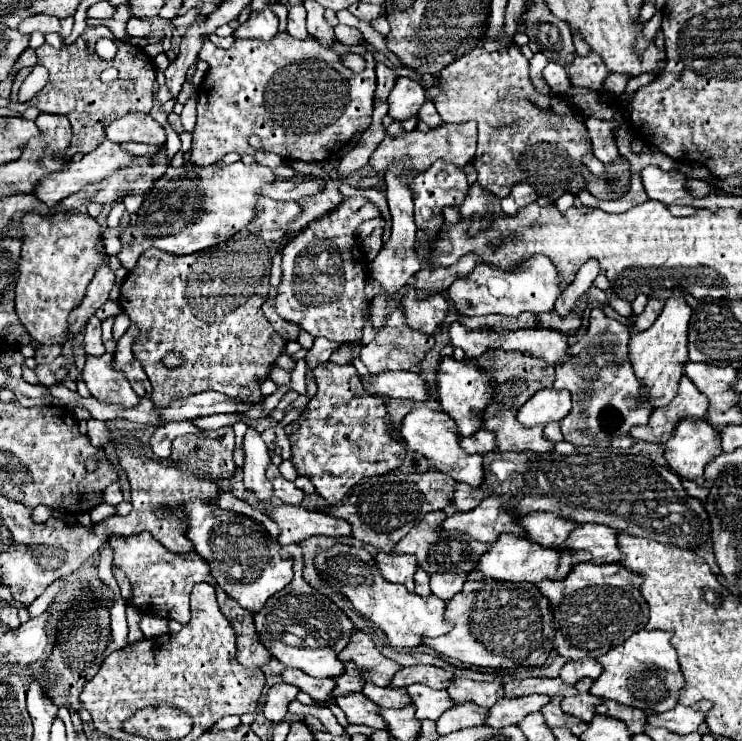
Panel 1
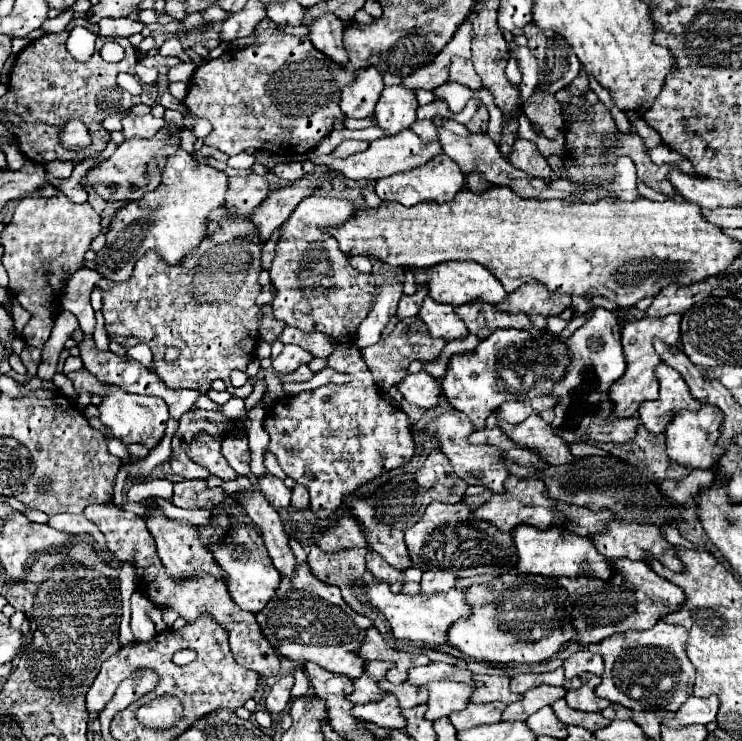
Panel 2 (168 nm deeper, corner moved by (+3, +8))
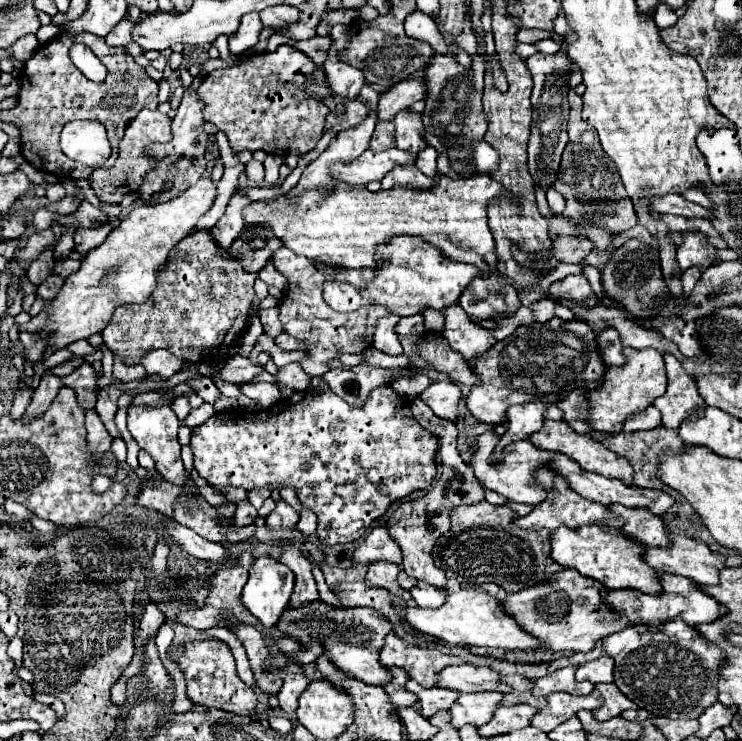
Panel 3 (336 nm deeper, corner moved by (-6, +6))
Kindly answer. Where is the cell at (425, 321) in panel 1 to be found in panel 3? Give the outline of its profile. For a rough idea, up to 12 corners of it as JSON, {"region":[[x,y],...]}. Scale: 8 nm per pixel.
{"region":[[459,305],[445,307],[441,335],[467,361],[495,345]]}

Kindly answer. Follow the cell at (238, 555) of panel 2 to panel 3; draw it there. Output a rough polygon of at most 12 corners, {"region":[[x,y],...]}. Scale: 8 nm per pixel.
{"region":[[269,555],[253,561],[241,601],[273,627],[295,587]]}

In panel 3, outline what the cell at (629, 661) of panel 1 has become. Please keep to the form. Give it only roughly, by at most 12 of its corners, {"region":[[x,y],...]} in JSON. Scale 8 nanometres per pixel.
{"region":[[681,619],[603,637],[637,707],[697,719],[723,653]]}

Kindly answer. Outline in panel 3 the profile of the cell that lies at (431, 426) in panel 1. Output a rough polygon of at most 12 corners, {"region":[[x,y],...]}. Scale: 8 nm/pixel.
{"region":[[495,431],[475,439],[469,465],[485,489],[537,505],[545,491],[533,473],[551,453],[515,441],[493,463]]}

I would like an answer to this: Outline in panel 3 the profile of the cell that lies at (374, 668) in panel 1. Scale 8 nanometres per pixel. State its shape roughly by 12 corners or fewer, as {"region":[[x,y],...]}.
{"region":[[389,633],[379,657],[385,667],[403,667],[423,687],[435,673],[463,663],[437,649],[409,645]]}

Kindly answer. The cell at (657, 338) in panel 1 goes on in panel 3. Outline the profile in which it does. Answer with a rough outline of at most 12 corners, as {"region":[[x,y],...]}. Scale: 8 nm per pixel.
{"region":[[625,347],[591,401],[593,431],[619,433],[667,389],[663,355]]}

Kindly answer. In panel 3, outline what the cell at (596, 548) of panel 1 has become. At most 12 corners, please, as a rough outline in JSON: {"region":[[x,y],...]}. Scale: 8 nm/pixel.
{"region":[[669,535],[643,553],[655,571],[717,585],[725,557],[707,543]]}

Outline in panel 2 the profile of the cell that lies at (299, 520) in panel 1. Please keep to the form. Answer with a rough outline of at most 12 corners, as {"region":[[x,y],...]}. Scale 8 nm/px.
{"region":[[342,517],[326,533],[314,535],[326,553],[368,547],[354,517]]}

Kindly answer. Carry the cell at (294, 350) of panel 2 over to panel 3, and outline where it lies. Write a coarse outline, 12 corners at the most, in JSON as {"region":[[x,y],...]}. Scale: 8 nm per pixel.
{"region":[[301,363],[281,367],[277,379],[283,397],[305,391],[311,377]]}

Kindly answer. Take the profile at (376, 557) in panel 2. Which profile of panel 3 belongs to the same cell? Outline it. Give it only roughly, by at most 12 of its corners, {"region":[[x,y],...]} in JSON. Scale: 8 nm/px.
{"region":[[389,561],[369,565],[367,585],[387,589],[409,601],[411,595],[399,587],[399,565]]}

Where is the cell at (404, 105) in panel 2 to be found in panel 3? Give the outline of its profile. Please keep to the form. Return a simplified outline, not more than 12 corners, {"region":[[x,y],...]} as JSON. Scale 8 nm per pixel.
{"region":[[401,109],[395,145],[411,153],[425,147],[421,113]]}

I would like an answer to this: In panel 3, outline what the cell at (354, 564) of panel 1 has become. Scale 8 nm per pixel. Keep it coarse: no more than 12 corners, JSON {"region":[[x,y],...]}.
{"region":[[451,593],[405,621],[449,645],[535,649],[499,601]]}

